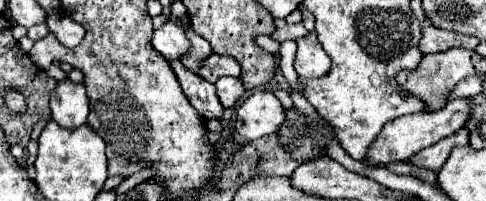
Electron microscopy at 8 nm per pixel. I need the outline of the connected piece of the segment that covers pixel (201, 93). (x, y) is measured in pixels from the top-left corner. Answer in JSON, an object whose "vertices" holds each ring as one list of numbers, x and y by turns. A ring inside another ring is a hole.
{"vertices":[[168,59,184,95,188,97,188,101,192,103,192,107,204,117,204,119,222,119,224,109,222,103,218,101,216,95,216,87,214,83,204,81,202,77,198,77,196,73,192,73,190,69,186,69,180,61,176,59]]}

